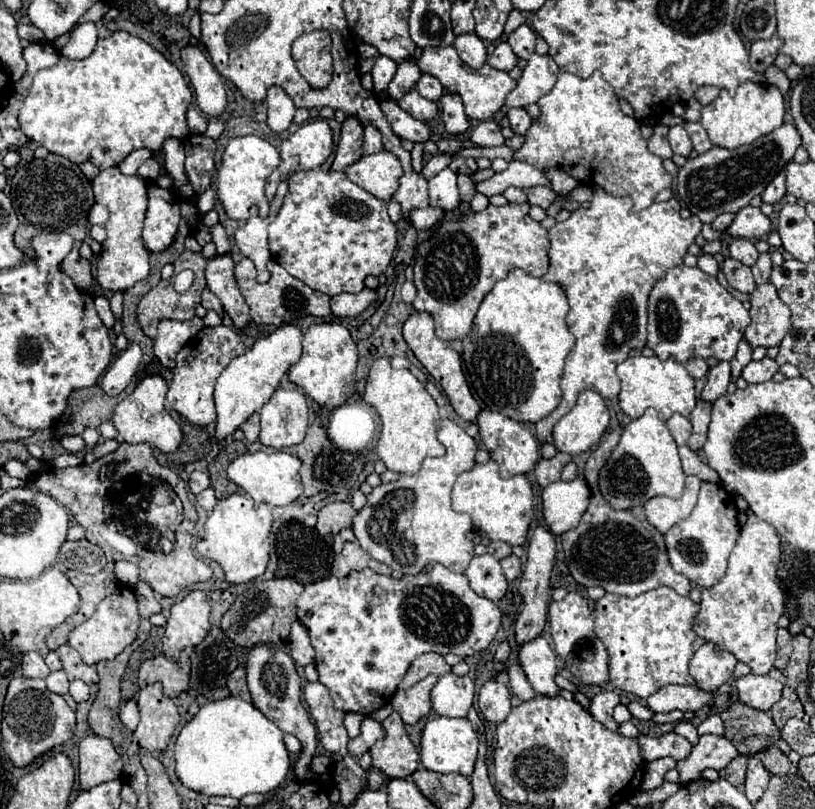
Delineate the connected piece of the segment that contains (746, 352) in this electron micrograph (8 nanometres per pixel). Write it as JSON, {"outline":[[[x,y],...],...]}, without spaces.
{"outline":[[[741,340],[741,342],[739,342],[739,350],[737,350],[735,358],[731,360],[733,378],[739,378],[739,376],[741,376],[741,370],[751,362],[751,354],[753,354],[753,348],[749,346],[749,342],[747,342],[747,340]]]}

